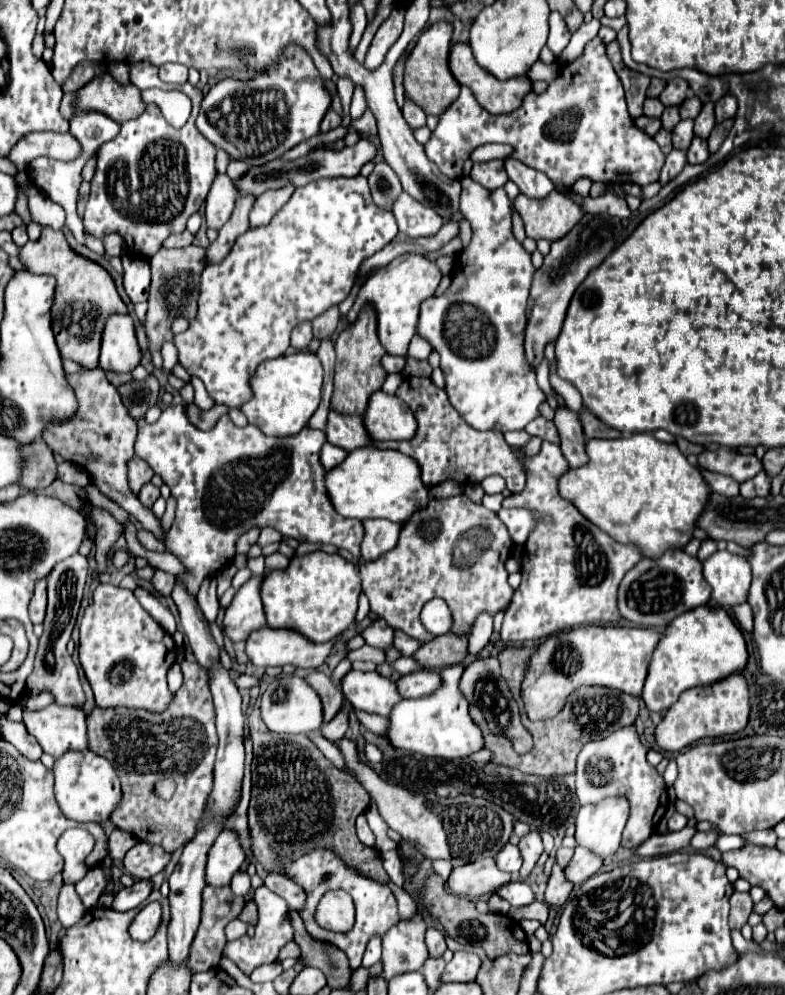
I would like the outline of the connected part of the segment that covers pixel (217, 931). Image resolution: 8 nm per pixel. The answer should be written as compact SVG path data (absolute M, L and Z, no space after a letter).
M204 887L204 895L202 895L202 921L198 927L198 933L194 937L194 943L190 947L190 959L188 959L188 967L192 969L192 973L196 971L210 971L214 967L218 967L218 961L222 957L222 949L226 945L226 937L224 937L224 927L232 921L238 919L238 915L242 913L246 901L244 897L236 897L230 887L226 889L218 889L218 887Z

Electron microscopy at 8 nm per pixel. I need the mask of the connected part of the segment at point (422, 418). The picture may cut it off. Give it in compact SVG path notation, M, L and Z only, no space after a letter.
M404 377L402 385L396 391L396 397L402 399L418 421L418 431L410 441L378 441L374 443L380 449L396 449L412 457L420 465L420 475L426 485L438 485L446 479L454 479L460 485L482 483L488 475L502 475L512 493L520 493L526 485L526 469L522 457L534 457L538 453L542 439L532 437L516 453L502 437L500 431L476 431L450 405L446 391L436 387L430 377Z

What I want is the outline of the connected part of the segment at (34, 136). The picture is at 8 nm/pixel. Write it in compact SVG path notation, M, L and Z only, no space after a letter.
M28 133L10 151L10 161L24 171L36 157L52 157L58 161L72 161L80 155L80 143L70 133Z

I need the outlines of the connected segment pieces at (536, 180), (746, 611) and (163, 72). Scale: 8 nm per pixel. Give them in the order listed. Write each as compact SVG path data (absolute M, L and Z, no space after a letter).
M506 159L506 171L510 181L514 181L522 195L530 199L544 199L548 193L552 193L554 185L546 177L546 173L538 173L532 167L526 167L524 163L516 159Z
M740 603L740 605L732 607L732 611L734 611L734 617L738 619L740 627L746 629L746 631L752 631L752 609L750 609L750 605Z
M166 63L160 67L160 79L166 83L182 85L188 79L188 67L178 65L178 63Z

